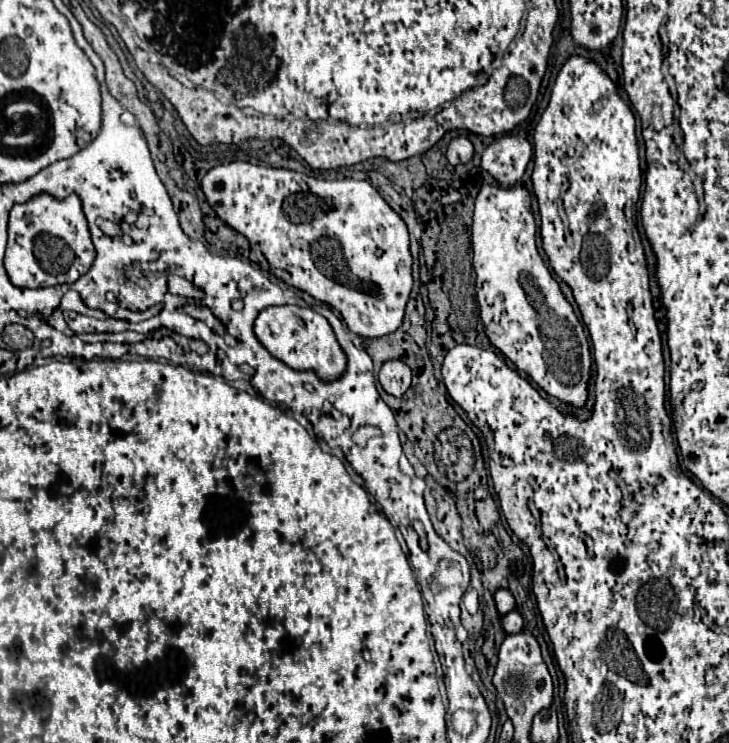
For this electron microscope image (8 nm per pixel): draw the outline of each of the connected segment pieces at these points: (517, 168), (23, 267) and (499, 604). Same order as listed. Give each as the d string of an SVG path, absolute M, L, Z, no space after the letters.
M506 134L496 138L482 156L482 166L502 186L520 182L532 158L532 144L520 134Z
M38 194L10 210L4 268L14 286L46 288L56 284L74 284L82 274L90 270L94 258L94 244L90 240L80 198L76 194L70 194L64 200L56 200L48 194Z
M500 588L500 590L494 594L494 600L496 600L496 608L498 608L500 614L506 614L506 612L514 610L514 596L510 594L510 590Z

